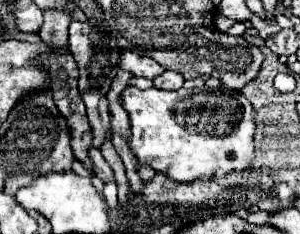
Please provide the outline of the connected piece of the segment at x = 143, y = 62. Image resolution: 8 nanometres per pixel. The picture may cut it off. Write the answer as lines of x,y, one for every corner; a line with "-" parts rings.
123,52
119,64
121,64
121,68
133,72
133,76
143,76
143,78
149,78
149,80
153,80
155,76
159,76
165,70
155,60
151,60
147,56
139,56
135,52

